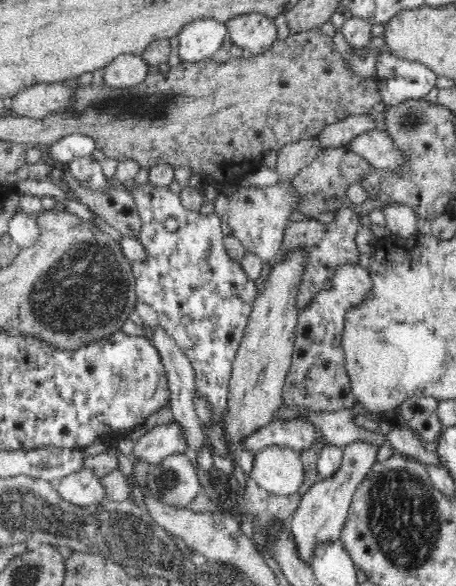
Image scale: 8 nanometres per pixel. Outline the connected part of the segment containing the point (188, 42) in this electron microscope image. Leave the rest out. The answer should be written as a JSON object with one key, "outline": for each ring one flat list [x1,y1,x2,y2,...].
{"outline":[[201,19,192,21,177,35,179,49,176,55,179,61,200,61,211,56,227,44,227,29,222,22]]}

